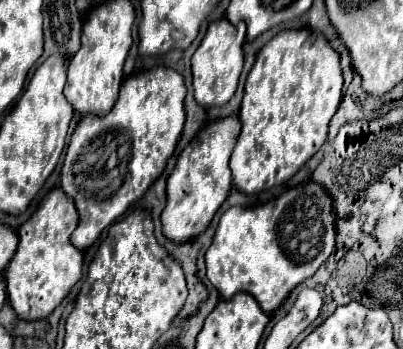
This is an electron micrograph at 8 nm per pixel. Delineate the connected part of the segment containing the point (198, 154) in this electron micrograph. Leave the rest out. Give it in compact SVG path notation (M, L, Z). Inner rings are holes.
M236 116L216 120L206 128L202 128L196 134L196 138L178 156L176 168L168 178L168 188L166 188L168 202L162 212L162 232L168 240L176 244L184 244L194 236L202 234L212 222L222 202L228 198L232 190L228 160L236 146L240 128L242 124Z

